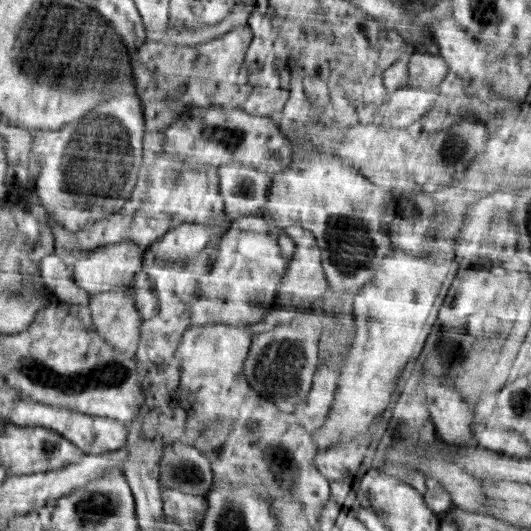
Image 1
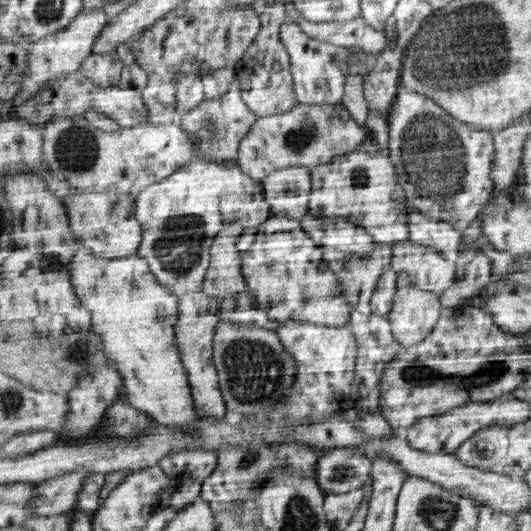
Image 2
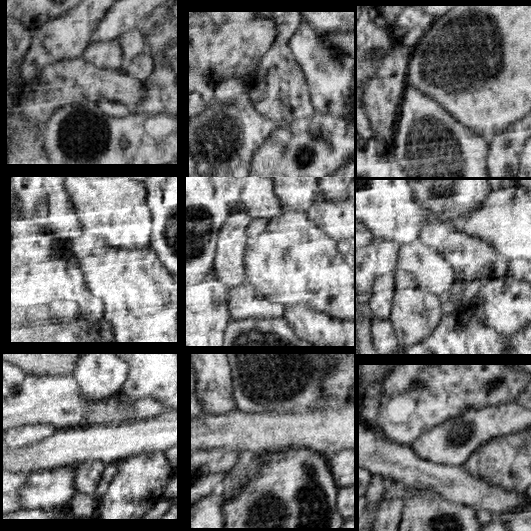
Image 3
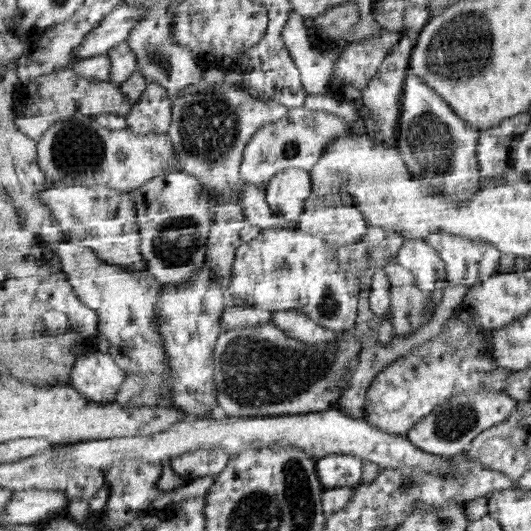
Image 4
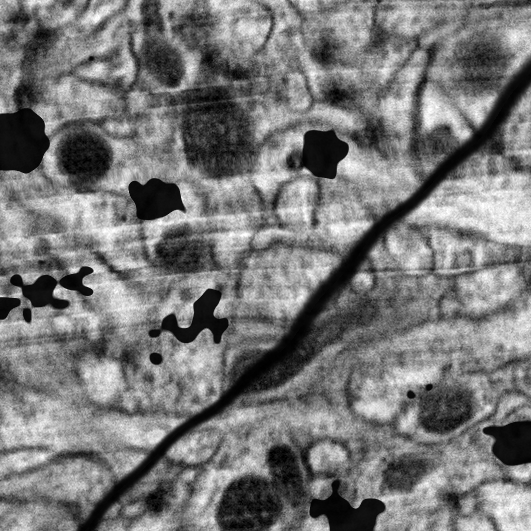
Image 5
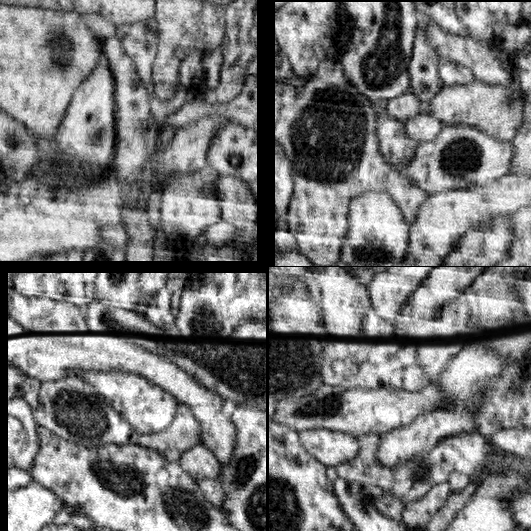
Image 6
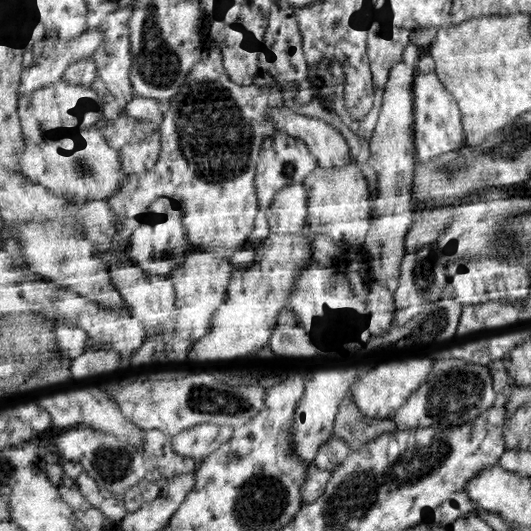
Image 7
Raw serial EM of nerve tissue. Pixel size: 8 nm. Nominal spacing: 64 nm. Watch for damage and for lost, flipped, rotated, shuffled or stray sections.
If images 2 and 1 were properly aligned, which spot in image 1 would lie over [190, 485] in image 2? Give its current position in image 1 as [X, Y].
[340, 485]

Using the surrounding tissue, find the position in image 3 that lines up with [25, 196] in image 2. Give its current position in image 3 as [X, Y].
[36, 183]

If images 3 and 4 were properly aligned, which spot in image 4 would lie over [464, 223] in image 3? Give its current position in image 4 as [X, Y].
[462, 221]

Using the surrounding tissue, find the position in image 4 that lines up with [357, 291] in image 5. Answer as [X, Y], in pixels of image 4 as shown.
[375, 310]

